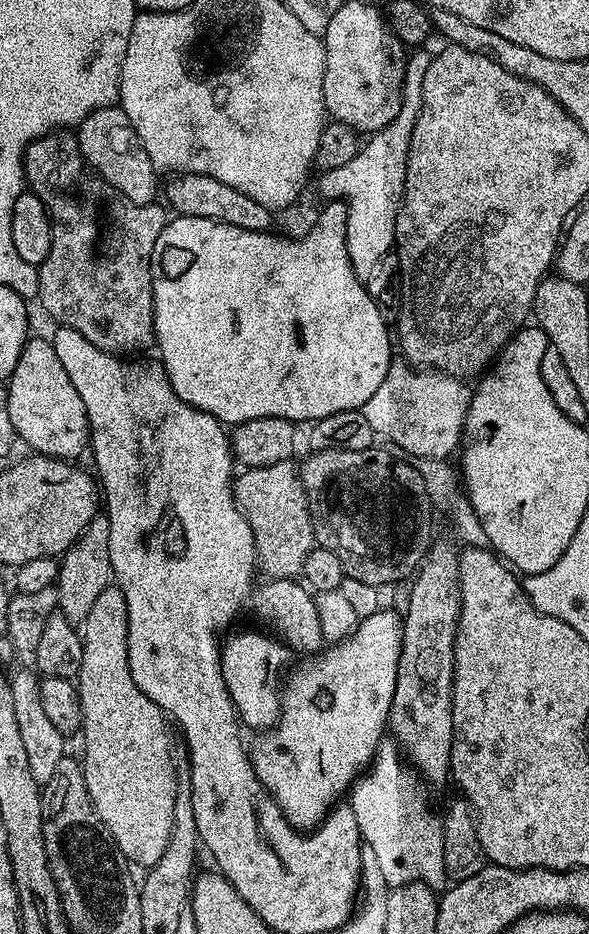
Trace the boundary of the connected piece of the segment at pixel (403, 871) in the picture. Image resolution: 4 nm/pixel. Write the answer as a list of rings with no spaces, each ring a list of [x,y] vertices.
[[[377,755],[351,789],[350,803],[354,810],[354,818],[358,818],[360,839],[362,844],[374,850],[375,861],[378,862],[378,867],[382,870],[382,877],[388,886],[401,888],[404,884],[419,882],[436,890],[439,889],[439,884],[446,880],[444,839],[440,830],[441,817],[437,813],[435,816],[434,813],[428,812],[428,800],[420,790],[419,784],[412,780],[413,773],[405,767],[401,757],[396,756]]]

